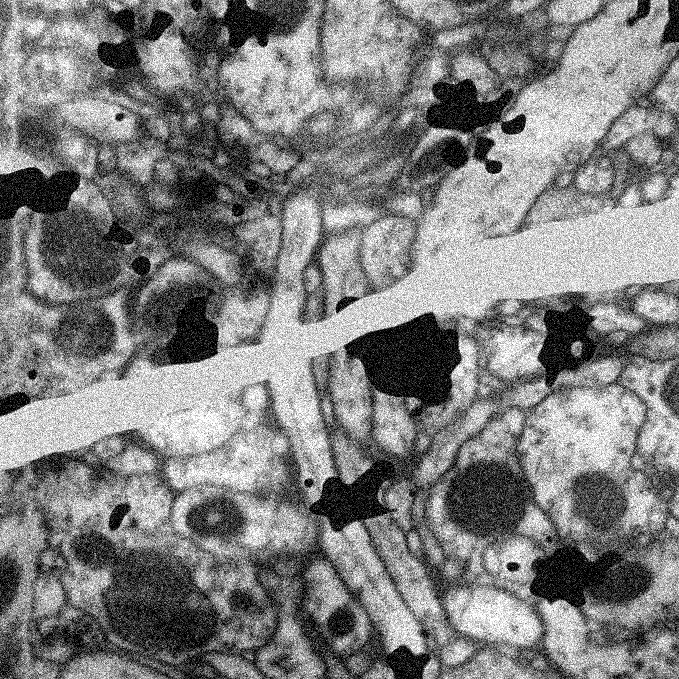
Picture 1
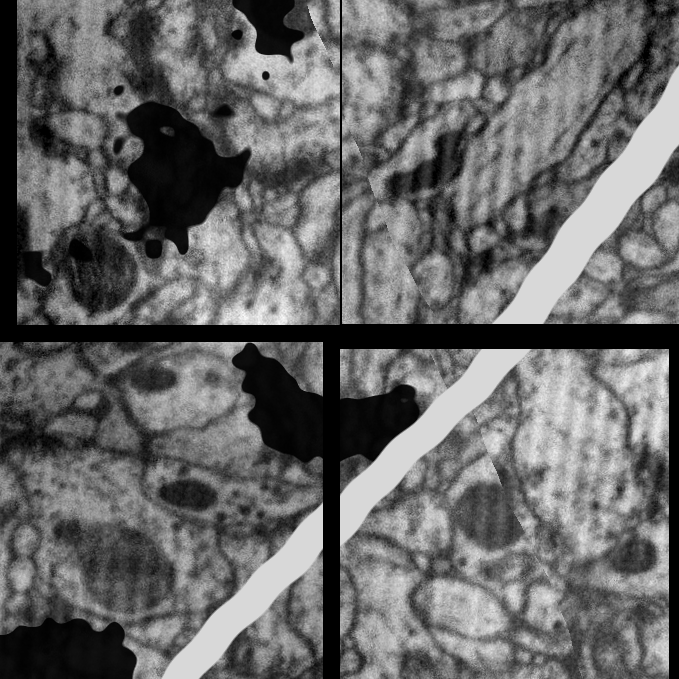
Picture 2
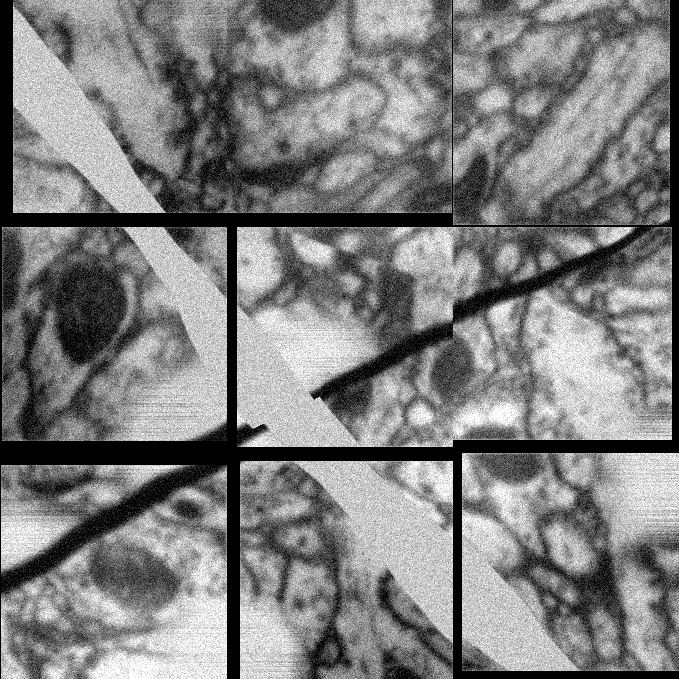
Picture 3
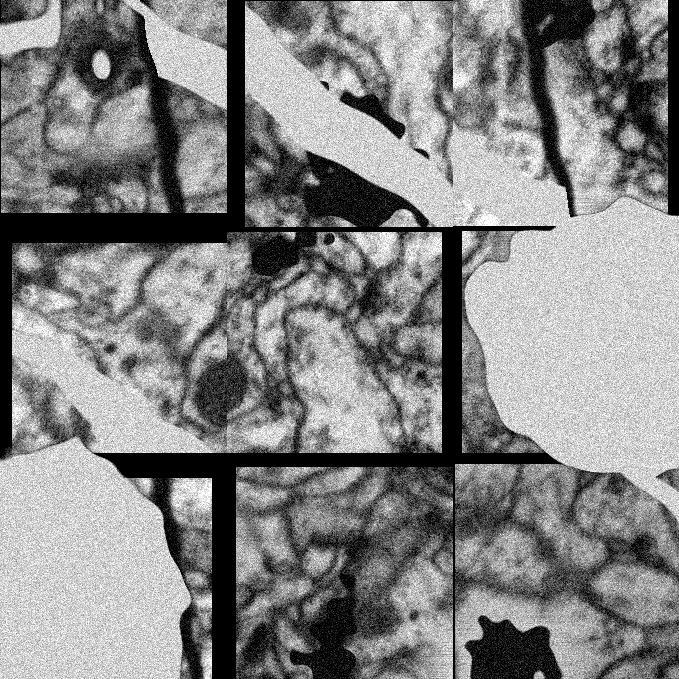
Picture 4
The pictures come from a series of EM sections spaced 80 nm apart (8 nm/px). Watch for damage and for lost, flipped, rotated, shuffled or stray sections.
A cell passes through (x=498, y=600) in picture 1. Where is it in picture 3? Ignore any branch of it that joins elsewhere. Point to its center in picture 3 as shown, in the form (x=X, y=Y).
(x=476, y=536)

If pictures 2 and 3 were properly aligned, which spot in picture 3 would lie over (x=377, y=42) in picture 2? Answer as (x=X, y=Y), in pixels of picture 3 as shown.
(x=413, y=47)

